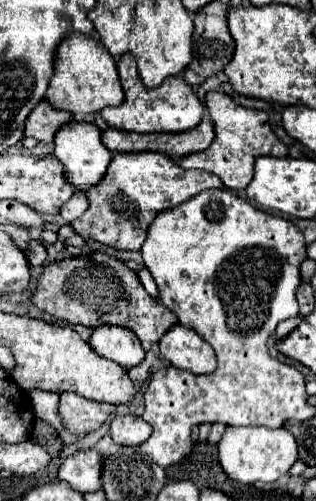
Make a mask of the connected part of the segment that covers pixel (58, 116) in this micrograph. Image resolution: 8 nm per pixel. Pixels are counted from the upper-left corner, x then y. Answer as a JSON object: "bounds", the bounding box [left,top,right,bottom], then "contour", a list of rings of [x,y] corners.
{"bounds":[25,98,73,142],"contour":[[[45,98],[41,100],[41,104],[37,104],[29,118],[25,120],[25,136],[37,138],[39,142],[53,142],[55,132],[67,124],[69,120],[73,120],[73,116],[69,112],[61,112],[55,110]]]}

